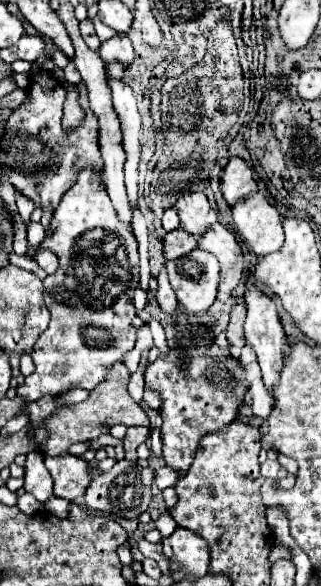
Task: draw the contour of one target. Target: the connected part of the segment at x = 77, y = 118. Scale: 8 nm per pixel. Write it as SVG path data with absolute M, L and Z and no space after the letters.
M64 83L64 85L68 85L68 99L66 99L66 105L64 105L62 123L64 123L66 129L74 129L74 127L78 127L82 123L84 111L78 105L78 89L74 85L70 85L70 83Z

